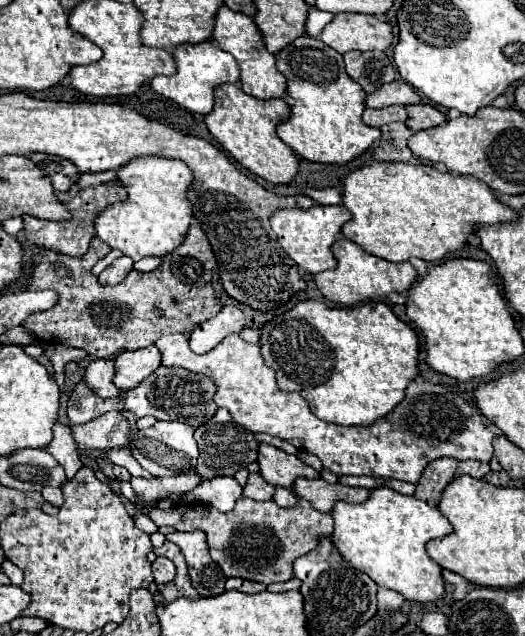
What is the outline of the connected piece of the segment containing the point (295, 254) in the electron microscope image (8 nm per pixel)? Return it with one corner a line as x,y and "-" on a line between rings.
313,205
309,209
279,209
271,215
271,229
277,233
281,249
307,273
321,273
335,267
331,245
341,233
341,225
351,219
351,213
343,205

